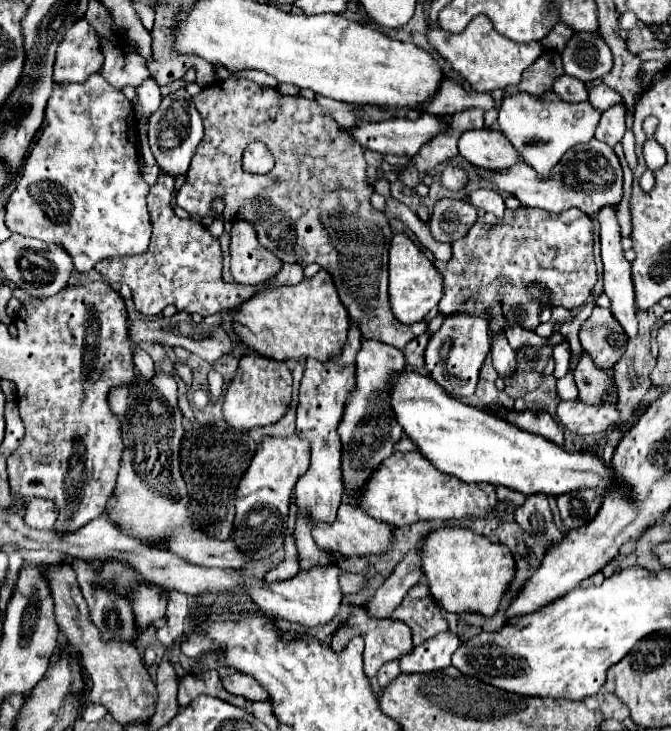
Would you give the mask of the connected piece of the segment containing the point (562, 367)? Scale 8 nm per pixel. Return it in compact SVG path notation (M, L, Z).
M564 338L560 344L554 346L552 356L554 356L554 360L556 360L554 376L556 376L556 378L562 378L562 376L568 372L568 360L570 360L570 344L568 344L568 338Z

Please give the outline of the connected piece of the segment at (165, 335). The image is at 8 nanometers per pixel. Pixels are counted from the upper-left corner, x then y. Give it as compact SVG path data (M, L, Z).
M178 312L172 318L130 318L128 320L128 336L134 344L140 342L150 342L150 344L160 344L160 346L170 346L170 348L184 348L192 354L198 354L200 358L208 360L210 364L216 362L220 356L228 354L232 348L232 342L228 338L228 334L220 328L220 326L206 326L204 322L196 324L190 314L186 312Z

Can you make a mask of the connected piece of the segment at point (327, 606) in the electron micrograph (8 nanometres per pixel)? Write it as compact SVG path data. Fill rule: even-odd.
M328 566L328 568L312 568L310 572L298 572L292 580L286 580L286 582L266 584L264 580L246 578L246 584L258 608L262 608L266 614L314 628L320 624L328 624L336 618L338 608L342 606L342 600L344 600L344 594L340 592L342 572L344 570L340 566Z

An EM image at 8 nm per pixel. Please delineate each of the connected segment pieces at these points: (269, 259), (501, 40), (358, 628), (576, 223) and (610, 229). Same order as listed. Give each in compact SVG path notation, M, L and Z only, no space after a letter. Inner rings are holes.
M234 222L230 236L230 270L234 282L244 286L264 284L282 268L282 262L256 240L256 230L250 222Z
M476 16L460 34L444 32L430 20L428 42L440 52L442 58L452 64L454 70L458 70L472 84L476 92L492 92L504 90L506 86L518 86L522 72L532 66L544 52L542 44L516 44L514 40L500 36L486 16Z
M362 606L350 610L350 622L342 624L332 634L330 646L334 648L334 652L340 652L340 650L344 650L348 646L348 640L352 640L352 636L360 636L366 642L366 650L364 650L364 672L366 672L368 678L374 678L378 674L378 670L380 670L382 664L392 662L392 660L400 660L400 658L408 656L412 652L412 648L414 648L414 644L412 644L412 632L410 632L408 624L404 624L402 620L392 620L392 618L386 618L386 620L368 618L366 610Z
M520 206L518 210L506 210L502 220L498 220L492 214L484 214L476 220L476 224L468 230L468 234L452 242L454 256L448 262L434 262L440 270L444 282L444 296L438 304L440 312L456 314L456 312L468 312L468 314L490 314L490 334L502 332L508 324L516 324L512 316L512 306L520 306L524 310L524 326L528 330L534 330L540 324L540 306L532 300L528 300L524 292L526 282L540 282L552 292L552 304L564 306L570 310L576 310L584 306L592 294L592 288L596 284L596 264L594 264L594 252L592 252L592 220L580 212L578 208L570 208L560 214L550 214L540 208Z
M602 208L598 212L598 222L600 222L600 244L602 244L602 262L604 262L604 294L610 298L610 312L616 316L626 336L632 340L638 336L638 318L636 318L636 306L634 306L630 262L624 258L624 250L620 246L620 228L616 222L616 208Z

